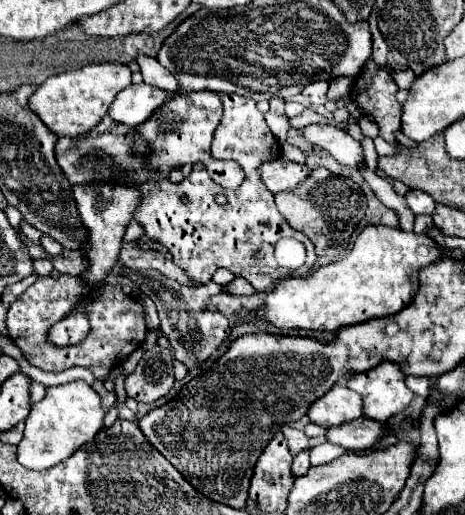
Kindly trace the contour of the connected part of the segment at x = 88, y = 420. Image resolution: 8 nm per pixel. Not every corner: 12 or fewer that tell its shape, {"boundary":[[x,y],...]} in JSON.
{"boundary":[[86,381],[48,387],[26,417],[18,461],[68,459],[104,423]]}

